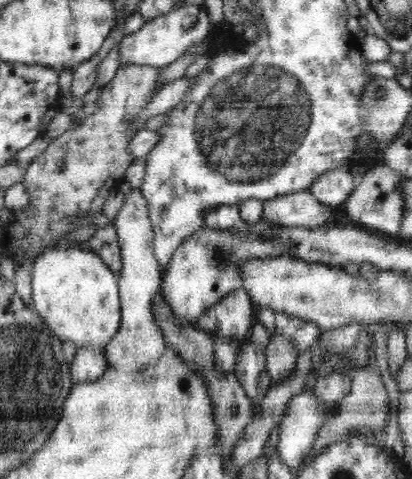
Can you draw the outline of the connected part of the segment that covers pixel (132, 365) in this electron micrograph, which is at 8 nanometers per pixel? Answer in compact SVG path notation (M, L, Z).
M141 190L126 196L123 206L113 220L121 250L123 268L116 274L121 305L121 324L116 335L104 346L108 365L124 371L138 371L156 363L165 348L165 335L153 315L153 300L161 295L163 270L154 256L154 232L148 215L148 204Z

